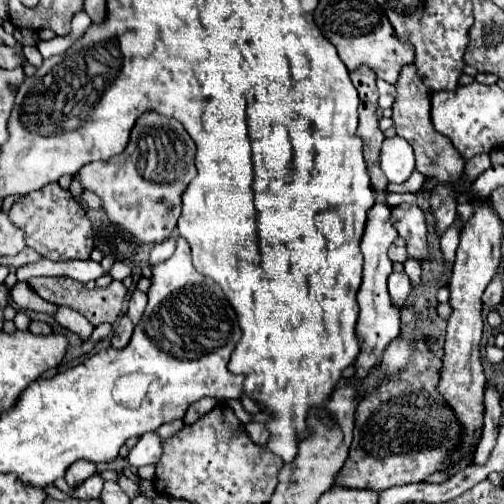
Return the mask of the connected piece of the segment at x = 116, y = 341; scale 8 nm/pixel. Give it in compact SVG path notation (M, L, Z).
M123 315L119 325L115 327L115 333L113 333L113 339L111 339L111 347L123 349L129 343L131 335L133 335L133 323L131 323L131 319L127 315Z

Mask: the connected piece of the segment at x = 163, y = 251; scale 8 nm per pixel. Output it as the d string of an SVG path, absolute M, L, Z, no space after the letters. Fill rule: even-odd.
M169 237L169 239L165 239L165 243L155 245L153 251L151 251L151 265L169 259L173 255L173 251L175 251L175 245L177 245L177 239L175 237Z

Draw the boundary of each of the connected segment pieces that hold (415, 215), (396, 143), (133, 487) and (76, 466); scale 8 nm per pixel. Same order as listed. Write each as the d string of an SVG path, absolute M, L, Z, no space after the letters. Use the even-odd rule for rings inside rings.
M399 205L393 209L393 215L397 215L397 233L407 243L407 253L411 259L427 261L427 231L425 231L425 217L417 205Z
M399 135L387 137L383 141L379 163L381 163L381 169L383 169L385 177L393 183L405 183L411 177L411 173L415 171L413 149Z
M119 473L119 487L125 491L125 495L129 497L129 499L133 499L133 497L137 497L139 495L139 485L135 483L135 481L131 481L131 479L127 479L123 473Z
M79 459L75 463L71 463L71 467L65 471L65 481L69 487L77 487L79 483L83 483L85 479L89 479L95 473L95 463Z

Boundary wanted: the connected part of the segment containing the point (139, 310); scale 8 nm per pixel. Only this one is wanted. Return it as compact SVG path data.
M135 289L135 291L131 293L129 311L127 311L127 315L133 319L133 323L139 323L141 315L143 315L143 311L145 311L145 305L147 305L147 293Z

